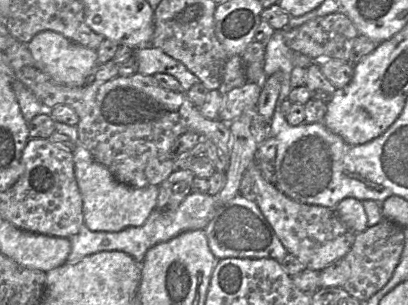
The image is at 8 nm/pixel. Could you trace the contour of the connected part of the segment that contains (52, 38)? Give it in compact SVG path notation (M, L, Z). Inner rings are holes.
M53 31L38 33L26 45L37 67L54 82L70 87L81 87L94 82L93 74L98 65L96 50L76 44Z

